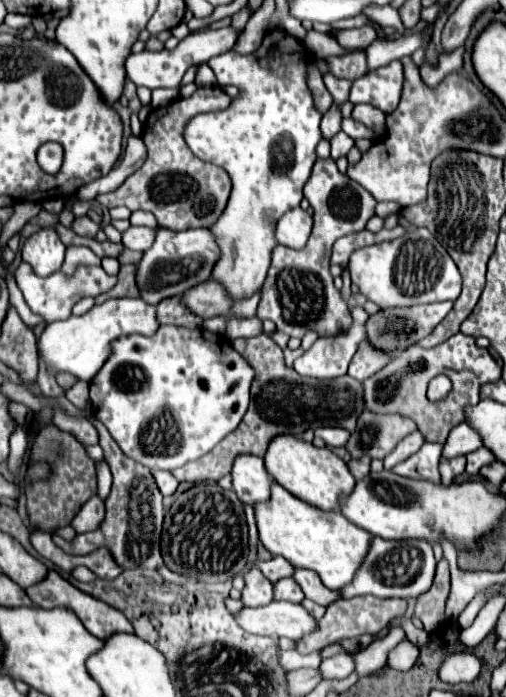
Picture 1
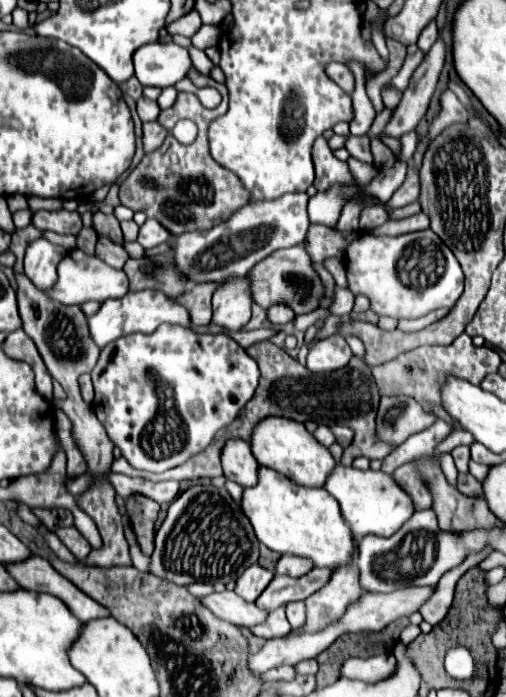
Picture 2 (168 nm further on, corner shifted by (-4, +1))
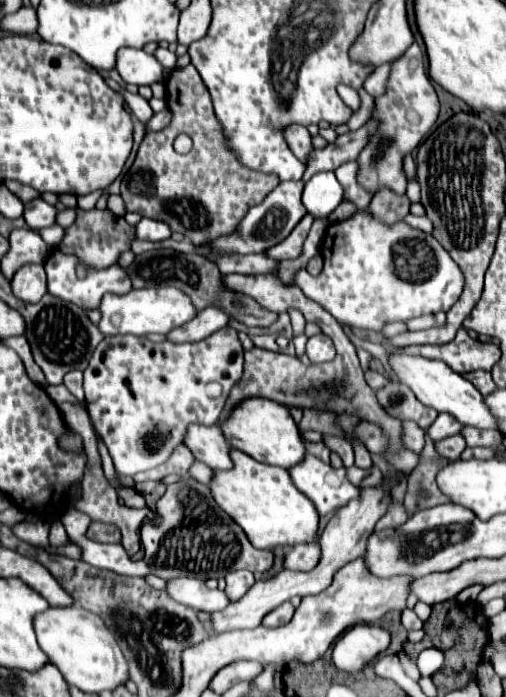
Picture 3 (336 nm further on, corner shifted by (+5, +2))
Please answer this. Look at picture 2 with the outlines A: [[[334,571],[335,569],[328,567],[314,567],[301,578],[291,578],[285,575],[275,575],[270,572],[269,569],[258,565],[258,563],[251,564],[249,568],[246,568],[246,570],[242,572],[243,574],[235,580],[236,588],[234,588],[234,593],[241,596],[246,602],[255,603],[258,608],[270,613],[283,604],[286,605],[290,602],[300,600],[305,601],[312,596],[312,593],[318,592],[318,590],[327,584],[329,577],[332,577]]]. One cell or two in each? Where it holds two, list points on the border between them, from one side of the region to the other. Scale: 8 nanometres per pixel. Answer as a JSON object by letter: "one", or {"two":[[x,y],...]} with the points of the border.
{"A":{"two":[[274,574],[257,596],[255,602]]}}

